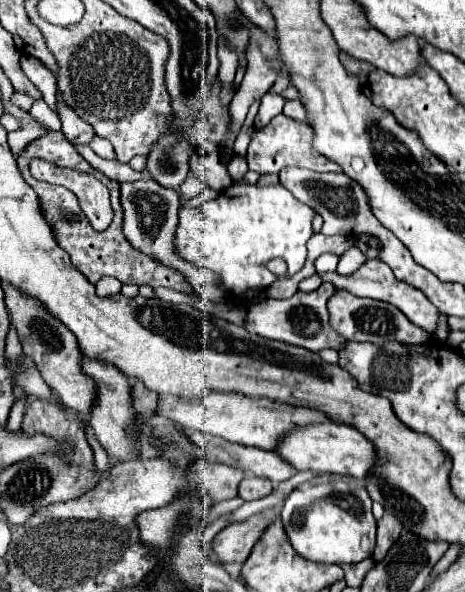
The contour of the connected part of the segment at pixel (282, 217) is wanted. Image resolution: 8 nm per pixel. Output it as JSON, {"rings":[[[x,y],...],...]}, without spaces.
{"rings":[[[232,184],[228,196],[220,194],[200,208],[180,208],[176,252],[198,268],[214,270],[230,294],[240,298],[248,288],[268,288],[276,280],[264,268],[268,260],[282,258],[288,264],[288,274],[296,274],[304,266],[314,216],[316,210],[300,204],[280,184]]]}

